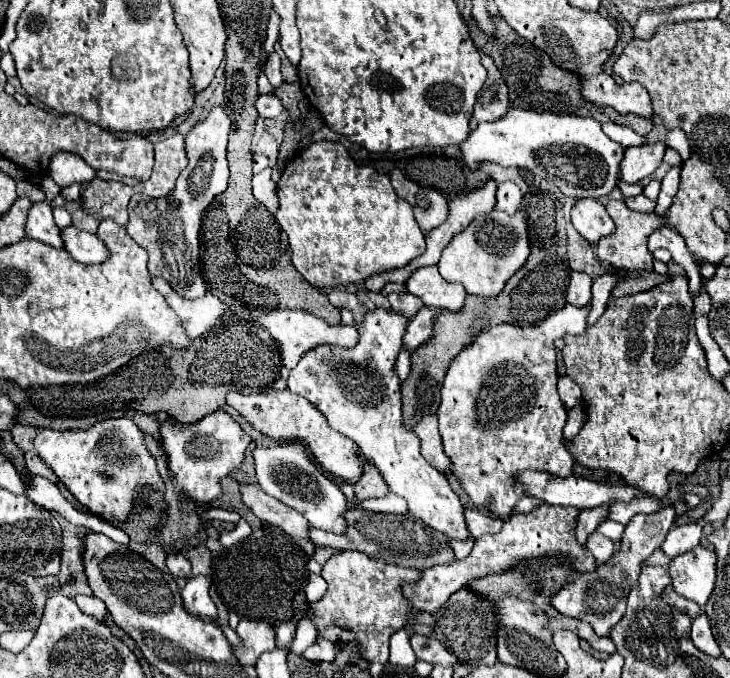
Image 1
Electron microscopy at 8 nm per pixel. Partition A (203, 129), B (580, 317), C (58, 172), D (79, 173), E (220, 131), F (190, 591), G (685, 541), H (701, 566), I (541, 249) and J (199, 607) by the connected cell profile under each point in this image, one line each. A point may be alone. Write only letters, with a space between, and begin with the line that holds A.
A E
B
C D
F J
G
H
I

